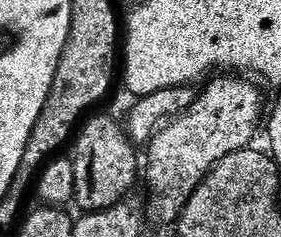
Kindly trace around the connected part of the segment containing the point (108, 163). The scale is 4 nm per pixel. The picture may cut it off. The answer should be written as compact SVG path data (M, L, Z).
M101 115L98 119L93 119L89 124L87 123L76 132L75 142L72 144L72 147L74 146L73 153L71 152L71 160L74 167L73 197L76 206L79 205L82 207L80 209L82 212L92 213L94 211L106 211L108 207L115 206L116 203L122 202L128 196L125 194L132 189L137 175L139 179L139 165L137 169L137 155L133 152L136 151L134 144L129 142L128 136L125 134L122 124L118 120L116 123L115 120Z

